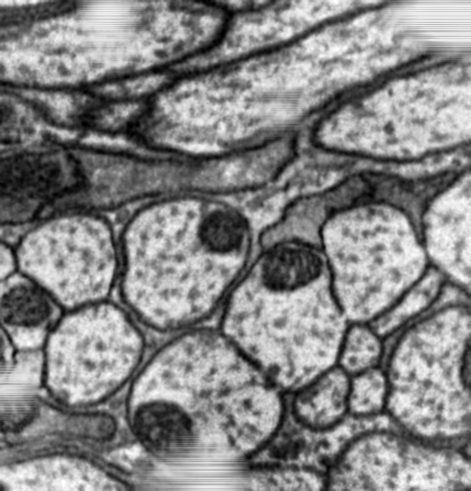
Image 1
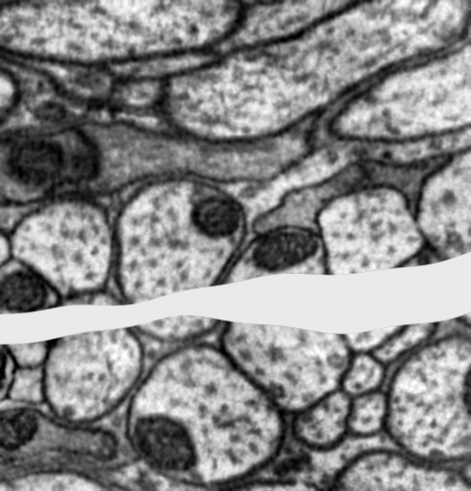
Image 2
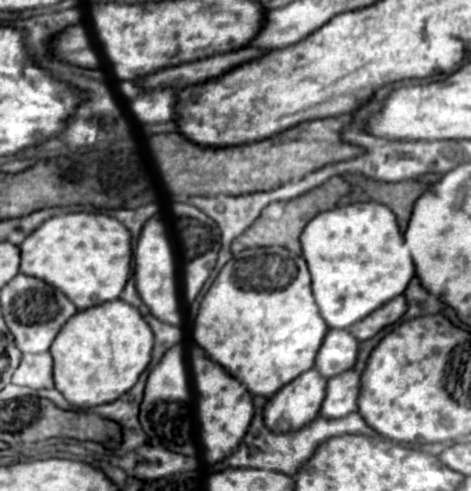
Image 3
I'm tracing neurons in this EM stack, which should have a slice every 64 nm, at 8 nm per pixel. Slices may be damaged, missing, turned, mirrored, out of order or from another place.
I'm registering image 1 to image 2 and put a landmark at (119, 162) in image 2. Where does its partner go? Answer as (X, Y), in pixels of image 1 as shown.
(123, 181)

